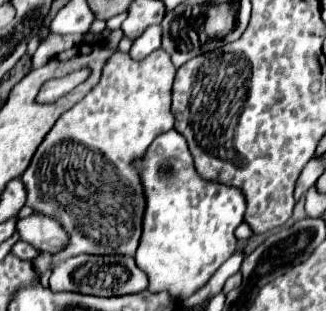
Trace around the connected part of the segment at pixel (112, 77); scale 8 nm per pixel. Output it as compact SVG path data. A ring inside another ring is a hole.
M162 48L154 50L150 56L138 62L124 52L114 52L104 64L100 82L78 104L64 112L46 134L20 180L24 182L28 192L26 206L30 206L36 214L56 218L68 234L68 244L66 248L52 254L38 252L38 256L34 258L34 266L38 272L52 270L60 262L76 254L134 256L142 232L144 192L140 186L140 178L130 162L142 156L158 134L174 126L174 116L170 112L174 74L176 68Z

